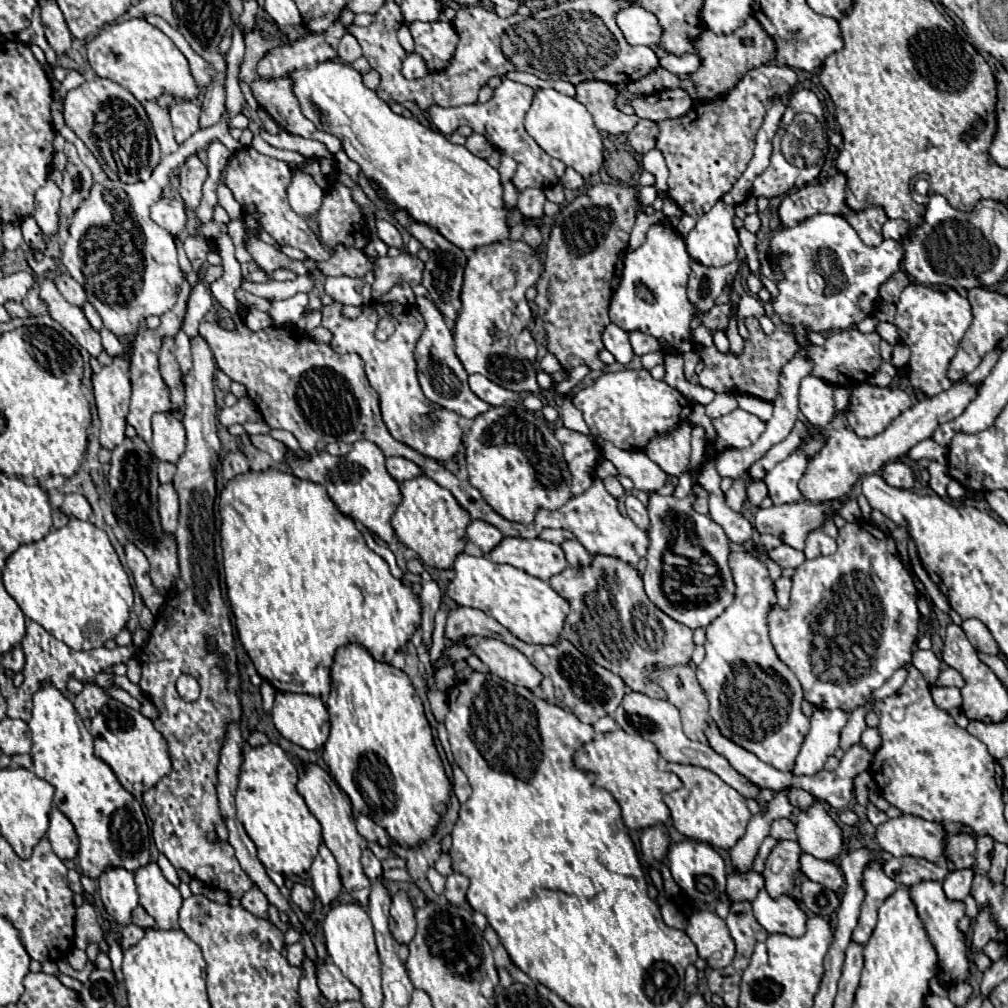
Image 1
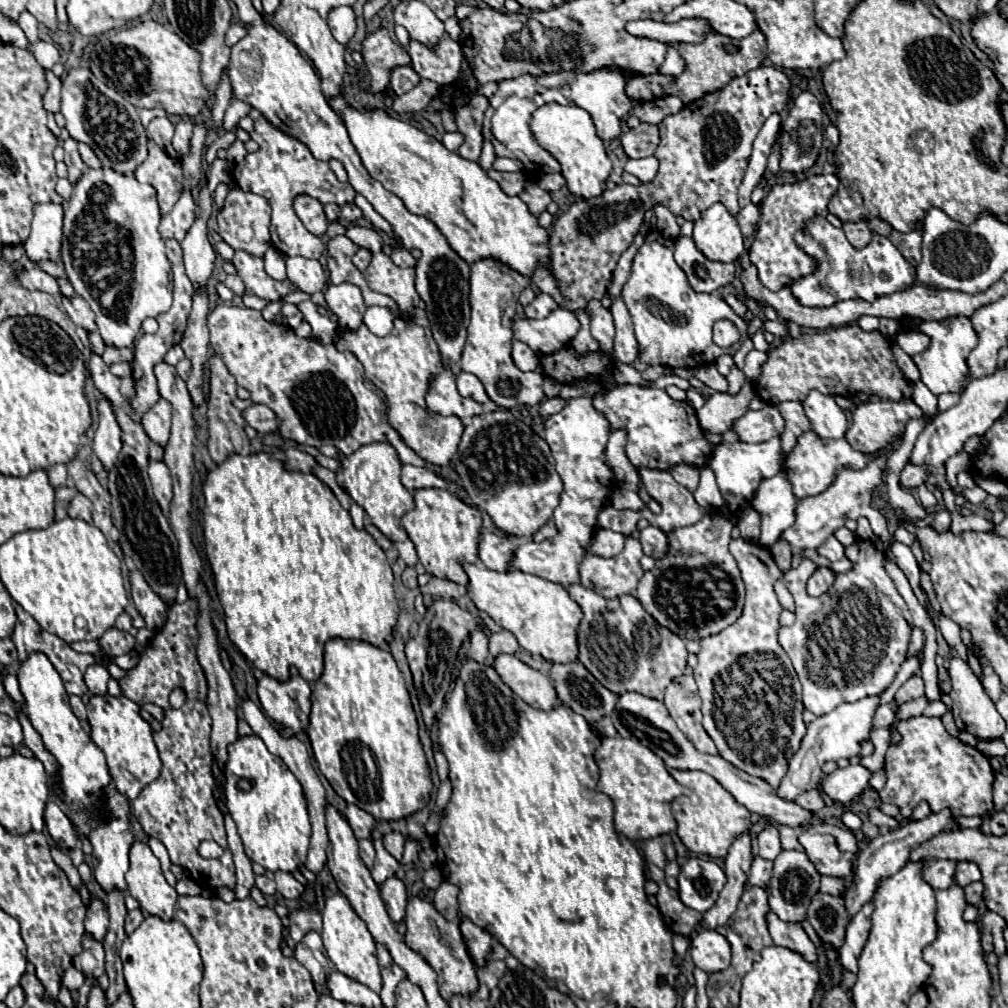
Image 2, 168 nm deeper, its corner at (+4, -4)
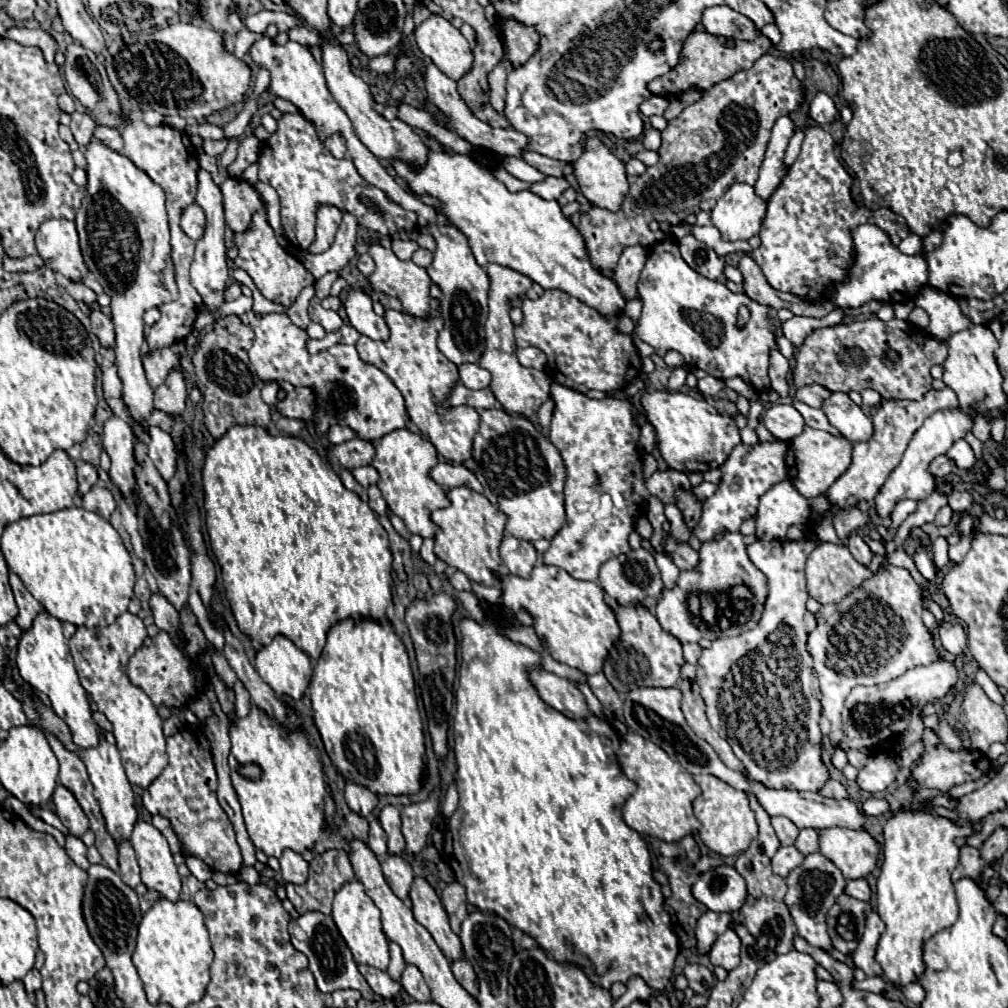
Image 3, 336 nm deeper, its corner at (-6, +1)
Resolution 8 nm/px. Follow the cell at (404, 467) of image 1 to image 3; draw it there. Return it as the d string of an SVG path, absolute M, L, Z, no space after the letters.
M438 463L432 467L430 477L442 485L444 489L452 489L452 487L462 487L466 485L472 491L482 491L482 485L478 483L478 479L474 477L472 471L468 471L464 465L452 465L452 463Z

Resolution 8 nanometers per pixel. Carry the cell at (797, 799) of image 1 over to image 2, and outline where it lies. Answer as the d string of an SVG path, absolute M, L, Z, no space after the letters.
M808 790L808 792L804 792L804 794L800 794L800 796L796 798L796 804L800 804L800 806L806 808L806 810L816 812L816 810L824 808L826 802L824 802L824 796L822 796L820 790Z

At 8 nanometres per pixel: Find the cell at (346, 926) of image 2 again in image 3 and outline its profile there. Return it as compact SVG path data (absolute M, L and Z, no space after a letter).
M358 881L346 883L336 893L334 905L332 905L332 919L334 919L340 935L344 937L344 941L346 941L348 949L352 951L352 957L358 965L370 965L370 967L376 967L380 971L388 969L388 963L390 963L388 939L386 939L382 925L380 925L380 911L372 903L372 899L366 895L364 887Z

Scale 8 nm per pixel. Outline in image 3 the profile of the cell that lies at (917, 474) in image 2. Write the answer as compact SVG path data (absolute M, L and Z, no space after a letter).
M940 455L936 457L932 463L930 463L930 473L936 477L936 479L942 479L946 477L950 471L952 471L952 461L946 457L946 455Z

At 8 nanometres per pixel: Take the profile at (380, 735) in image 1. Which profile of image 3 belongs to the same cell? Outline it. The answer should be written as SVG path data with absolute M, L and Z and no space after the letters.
M370 619L336 623L328 631L328 641L314 665L308 695L324 749L346 781L360 783L376 795L414 795L422 789L426 747L414 677L404 643L388 625Z

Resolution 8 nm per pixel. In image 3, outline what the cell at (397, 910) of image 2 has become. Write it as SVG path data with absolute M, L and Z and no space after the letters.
M386 857L382 861L382 871L384 871L384 877L388 881L388 885L392 887L394 895L400 897L402 901L408 899L408 893L410 893L410 887L414 883L414 873L412 873L412 867L402 859L402 857Z

